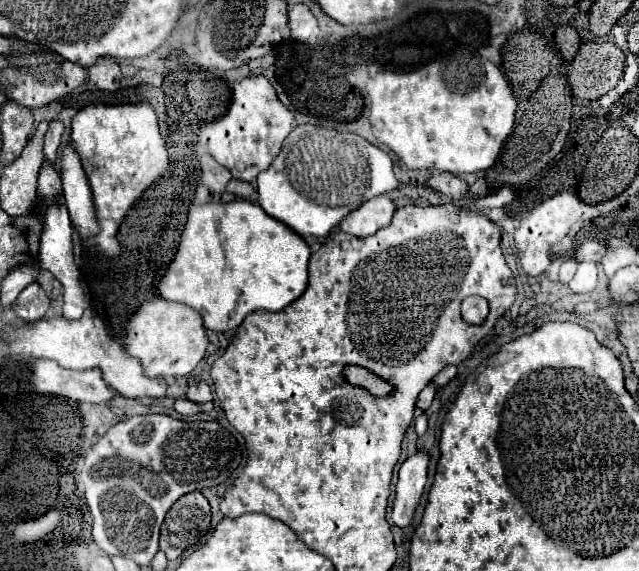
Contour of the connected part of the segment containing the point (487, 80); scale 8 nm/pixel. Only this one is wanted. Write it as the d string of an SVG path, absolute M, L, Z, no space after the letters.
M461 47L461 54L451 54L433 60L419 70L395 72L379 70L367 80L371 96L371 128L381 144L393 150L411 170L443 170L451 174L481 172L495 164L503 140L509 136L515 122L517 102L505 74L489 60L475 56Z

